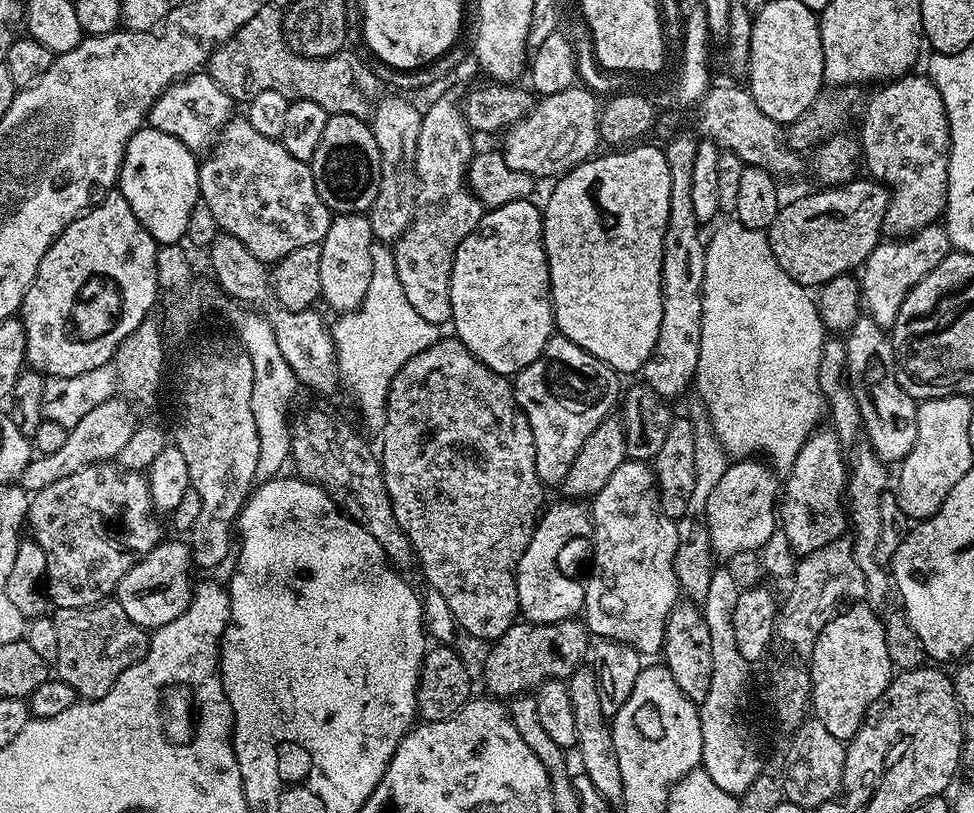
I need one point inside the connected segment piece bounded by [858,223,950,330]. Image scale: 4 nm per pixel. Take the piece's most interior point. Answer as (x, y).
(897, 266)

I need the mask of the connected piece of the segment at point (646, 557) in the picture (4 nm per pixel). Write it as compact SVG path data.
M631 458L610 474L610 482L590 504L592 577L584 584L583 623L593 637L629 644L641 654L663 649L668 615L681 595L676 583L676 521L659 507L655 471Z

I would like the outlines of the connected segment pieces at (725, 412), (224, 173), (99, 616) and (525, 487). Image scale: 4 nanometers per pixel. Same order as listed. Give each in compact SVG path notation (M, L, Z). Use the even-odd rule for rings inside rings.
M729 219L729 224L724 224L712 237L707 237L704 250L704 293L702 294L702 334L700 335L700 349L698 350L698 364L696 366L696 378L694 381L694 392L700 395L700 400L706 407L708 421L712 423L712 429L718 442L732 458L752 458L756 452L765 452L767 463L773 469L787 470L794 466L794 458L798 458L798 450L807 442L809 436L817 431L816 424L826 412L824 395L820 392L818 384L818 370L820 369L820 357L826 339L826 329L820 321L820 312L813 293L804 285L794 282L782 266L773 258L768 241L767 231L751 228L741 224L739 220Z
M233 115L225 124L207 156L208 161L200 164L200 199L206 201L214 213L217 229L234 234L234 238L254 254L254 258L265 262L281 260L295 248L319 244L326 230L330 230L333 213L328 211L322 198L318 198L311 163L294 158L294 154L286 151L279 140L258 134L243 115Z
M115 598L85 608L56 608L52 621L54 630L58 630L55 675L61 684L72 686L77 697L84 702L105 696L122 670L138 662L148 652L149 633L132 621L130 614L122 610L120 601Z
M441 338L426 350L414 354L398 374L390 382L388 401L384 407L384 426L379 433L378 459L380 470L384 474L384 485L394 510L394 518L398 526L408 536L415 559L420 560L420 568L428 579L427 587L431 591L442 594L446 598L446 606L450 606L452 617L461 629L464 628L472 636L480 640L495 642L517 619L520 611L518 594L516 593L516 567L530 542L536 529L536 522L541 515L540 503L544 500L545 485L541 484L534 458L534 434L530 430L530 422L526 414L516 402L514 384L511 379L486 366L468 349L461 340L455 338Z

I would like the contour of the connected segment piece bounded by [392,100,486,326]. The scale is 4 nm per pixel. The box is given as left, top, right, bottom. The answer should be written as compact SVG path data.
M436 100L422 112L420 133L418 134L418 146L416 147L416 210L412 213L412 221L408 223L408 229L395 241L392 248L394 266L398 270L398 282L402 282L402 291L410 306L426 318L426 322L437 326L444 326L451 321L452 303L450 302L450 278L452 277L452 263L456 257L456 251L476 227L485 214L485 207L477 200L474 193L468 191L466 177L468 164L472 161L474 147L472 148L474 133L464 120L464 113L456 108L448 100Z

